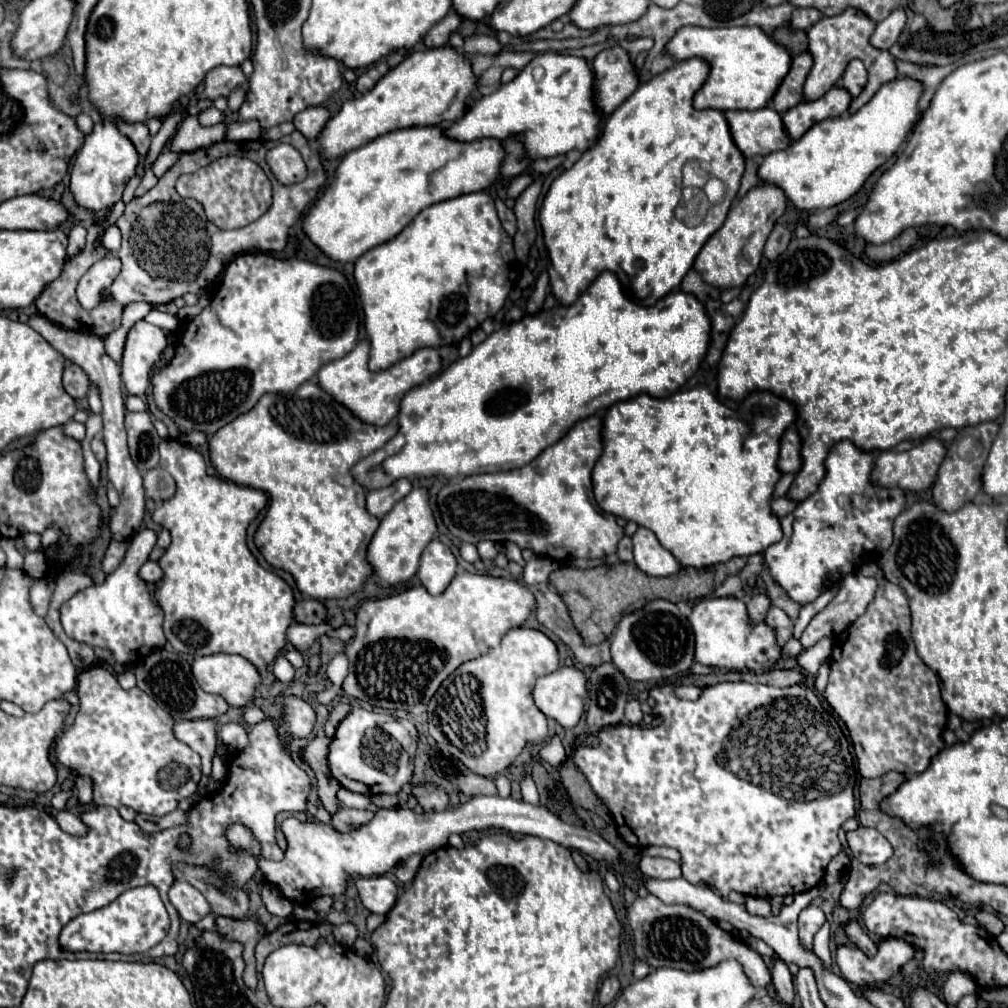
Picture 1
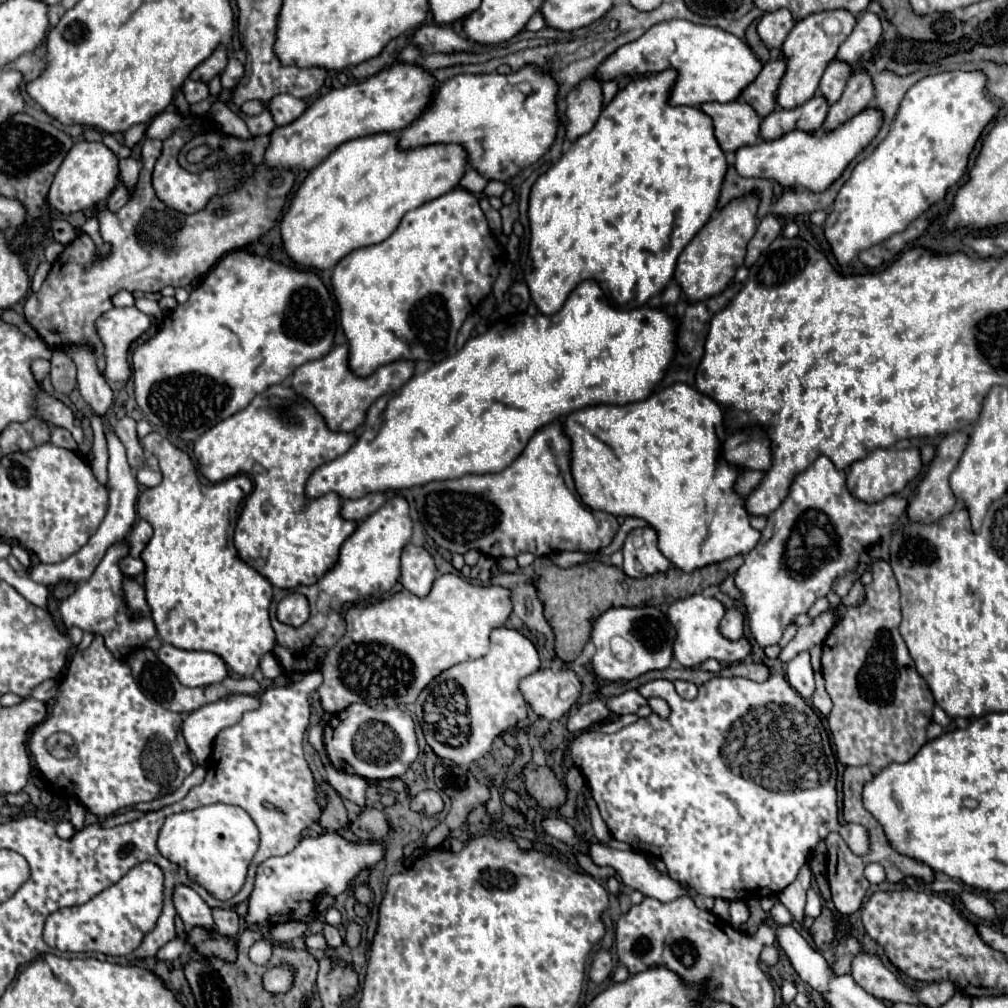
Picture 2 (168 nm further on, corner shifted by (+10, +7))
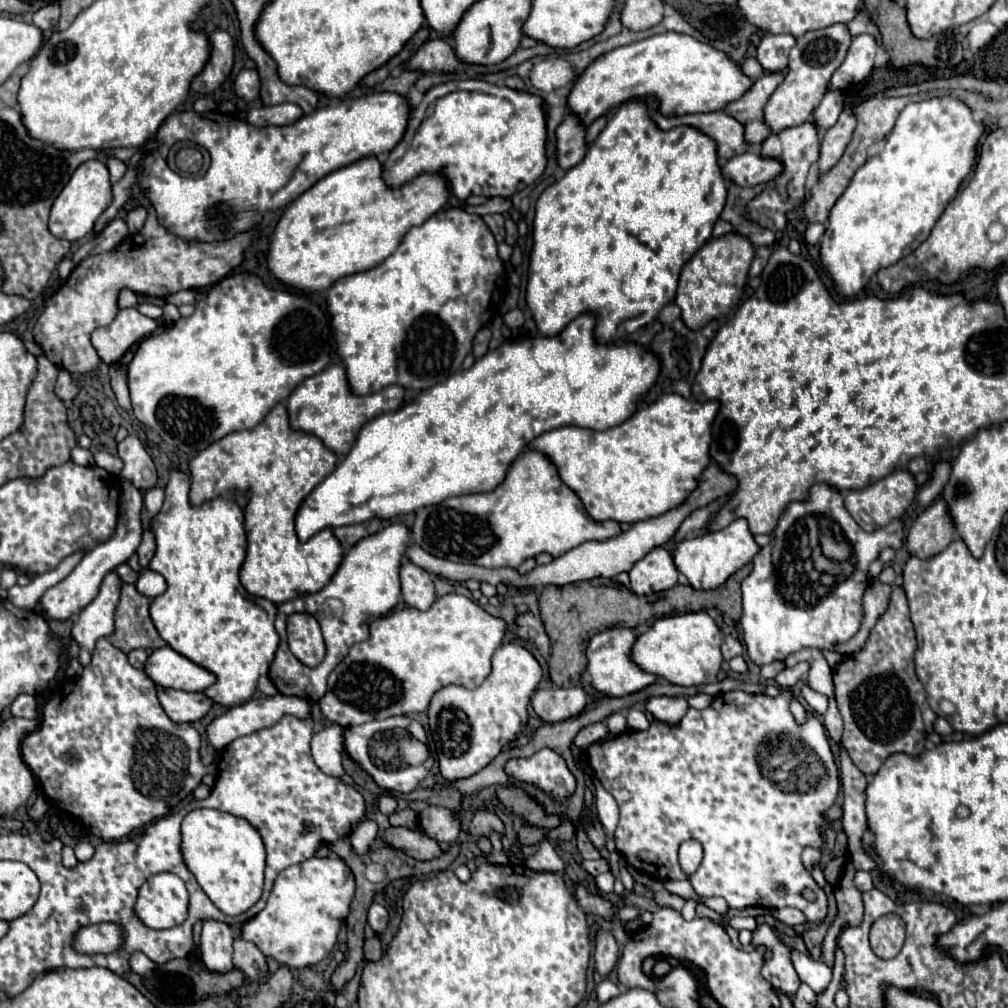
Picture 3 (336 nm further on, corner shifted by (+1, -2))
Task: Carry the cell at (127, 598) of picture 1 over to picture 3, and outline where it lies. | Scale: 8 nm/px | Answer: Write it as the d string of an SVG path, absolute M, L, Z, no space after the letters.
M110 572L100 586L98 596L78 614L72 624L72 640L80 646L78 662L88 666L96 640L112 634L112 618L116 610L116 598L120 598L120 578Z

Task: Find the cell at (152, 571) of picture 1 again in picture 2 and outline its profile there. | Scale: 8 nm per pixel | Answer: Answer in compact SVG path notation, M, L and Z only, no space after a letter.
M127 555L127 557L119 563L119 567L121 567L121 571L123 571L127 577L137 577L137 575L141 575L141 573L145 571L145 563L143 563L141 559L131 557L131 555Z

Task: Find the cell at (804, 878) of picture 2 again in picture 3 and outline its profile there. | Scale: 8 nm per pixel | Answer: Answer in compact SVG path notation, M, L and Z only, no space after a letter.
M812 846L804 848L802 860L804 860L804 866L806 866L806 868L812 868L814 864L820 862L820 850L818 850L818 848L812 848Z

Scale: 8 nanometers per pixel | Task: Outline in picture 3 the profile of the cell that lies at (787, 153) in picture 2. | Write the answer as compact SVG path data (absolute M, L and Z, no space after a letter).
M744 152L730 158L722 166L722 176L738 186L758 186L774 180L782 172L782 164L772 158L762 158L754 152Z

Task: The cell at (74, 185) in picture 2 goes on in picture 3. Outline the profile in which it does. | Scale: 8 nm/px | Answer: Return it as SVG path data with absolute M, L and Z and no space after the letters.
M88 160L88 162L80 164L76 168L76 172L72 174L72 178L68 180L68 184L64 186L64 190L58 194L58 198L52 204L50 222L48 222L48 230L52 232L52 236L68 240L68 242L78 242L88 232L92 232L94 222L110 204L110 198L112 198L110 188L112 188L112 184L110 184L108 168L104 162Z

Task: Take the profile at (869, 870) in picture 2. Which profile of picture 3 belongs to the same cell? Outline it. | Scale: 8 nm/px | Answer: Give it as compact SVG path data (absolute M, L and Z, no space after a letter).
M856 870L856 876L854 876L854 886L860 890L860 892L868 892L868 890L872 890L874 886L872 886L872 878L870 878L870 874L868 872L864 872L864 870Z

